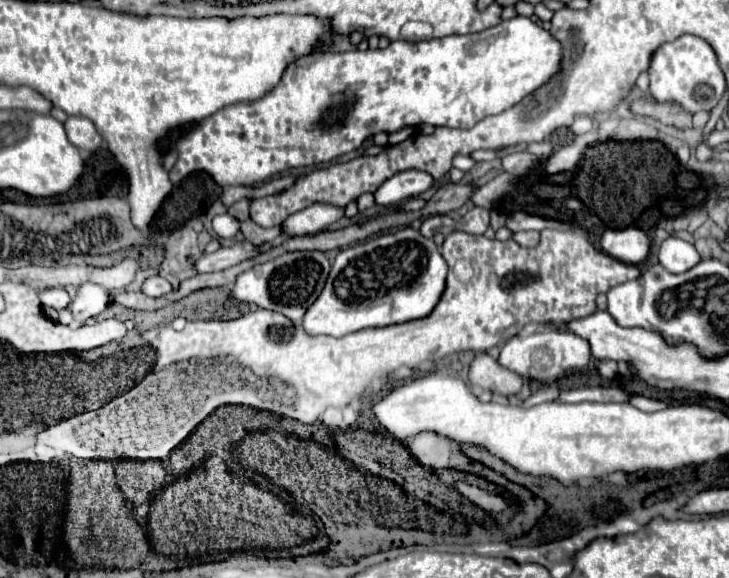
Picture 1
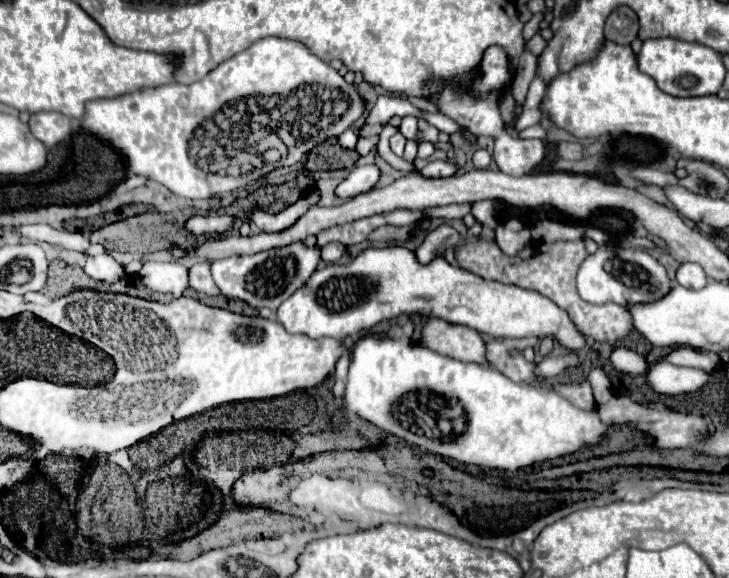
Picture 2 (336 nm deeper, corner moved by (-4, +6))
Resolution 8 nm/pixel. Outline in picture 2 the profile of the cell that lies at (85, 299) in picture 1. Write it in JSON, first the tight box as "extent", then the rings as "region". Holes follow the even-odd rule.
{"extent":[84,255,124,283],"region":[[[96,255],[96,257],[88,257],[84,271],[98,281],[108,281],[108,283],[116,283],[122,275],[124,269],[120,263],[116,263],[110,255]]]}

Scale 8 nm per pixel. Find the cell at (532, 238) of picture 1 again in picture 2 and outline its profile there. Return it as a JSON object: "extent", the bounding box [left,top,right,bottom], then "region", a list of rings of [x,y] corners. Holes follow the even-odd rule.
{"extent":[532,221,584,243],"region":[[[540,221],[532,227],[532,239],[542,243],[554,243],[558,239],[564,241],[576,241],[584,237],[584,227],[578,225],[566,225],[558,221]]]}

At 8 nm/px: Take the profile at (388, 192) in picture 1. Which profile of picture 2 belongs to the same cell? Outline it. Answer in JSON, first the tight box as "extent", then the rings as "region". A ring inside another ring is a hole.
{"extent":[420,161,458,177],"region":[[[432,161],[420,173],[424,177],[452,177],[458,173],[458,165],[454,161]]]}

